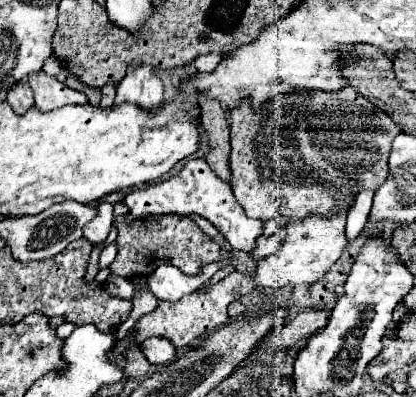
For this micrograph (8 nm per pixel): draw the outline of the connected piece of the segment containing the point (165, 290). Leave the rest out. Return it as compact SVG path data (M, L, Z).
M210 263L198 275L184 275L174 265L160 265L152 275L148 275L148 285L158 299L178 301L182 295L194 293L204 283L208 283L218 269L220 269L220 263Z

